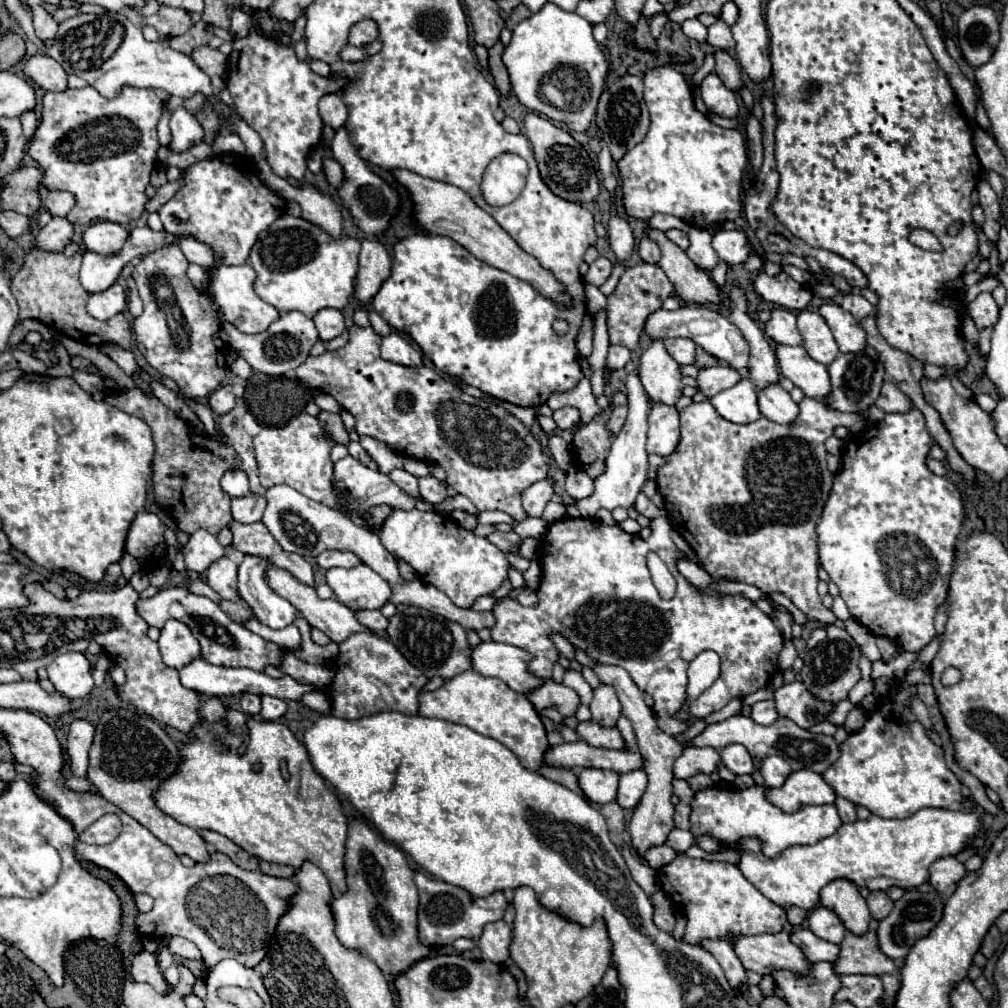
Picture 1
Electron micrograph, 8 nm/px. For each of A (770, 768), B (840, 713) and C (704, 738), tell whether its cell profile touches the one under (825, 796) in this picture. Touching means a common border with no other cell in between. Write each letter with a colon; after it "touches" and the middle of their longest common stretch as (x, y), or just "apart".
A: touches (781, 784)
B: apart
C: touches (808, 768)

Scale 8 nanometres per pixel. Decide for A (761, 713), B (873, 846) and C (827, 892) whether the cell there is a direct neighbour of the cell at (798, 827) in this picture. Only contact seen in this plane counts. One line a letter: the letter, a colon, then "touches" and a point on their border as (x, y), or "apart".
A: apart
B: touches (788, 847)
C: apart

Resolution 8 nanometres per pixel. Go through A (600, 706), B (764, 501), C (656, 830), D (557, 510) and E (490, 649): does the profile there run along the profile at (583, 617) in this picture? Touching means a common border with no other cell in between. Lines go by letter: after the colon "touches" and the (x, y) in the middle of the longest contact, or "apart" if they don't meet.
A: apart
B: touches (668, 520)
C: touches (626, 672)
D: touches (556, 520)
E: touches (522, 650)

